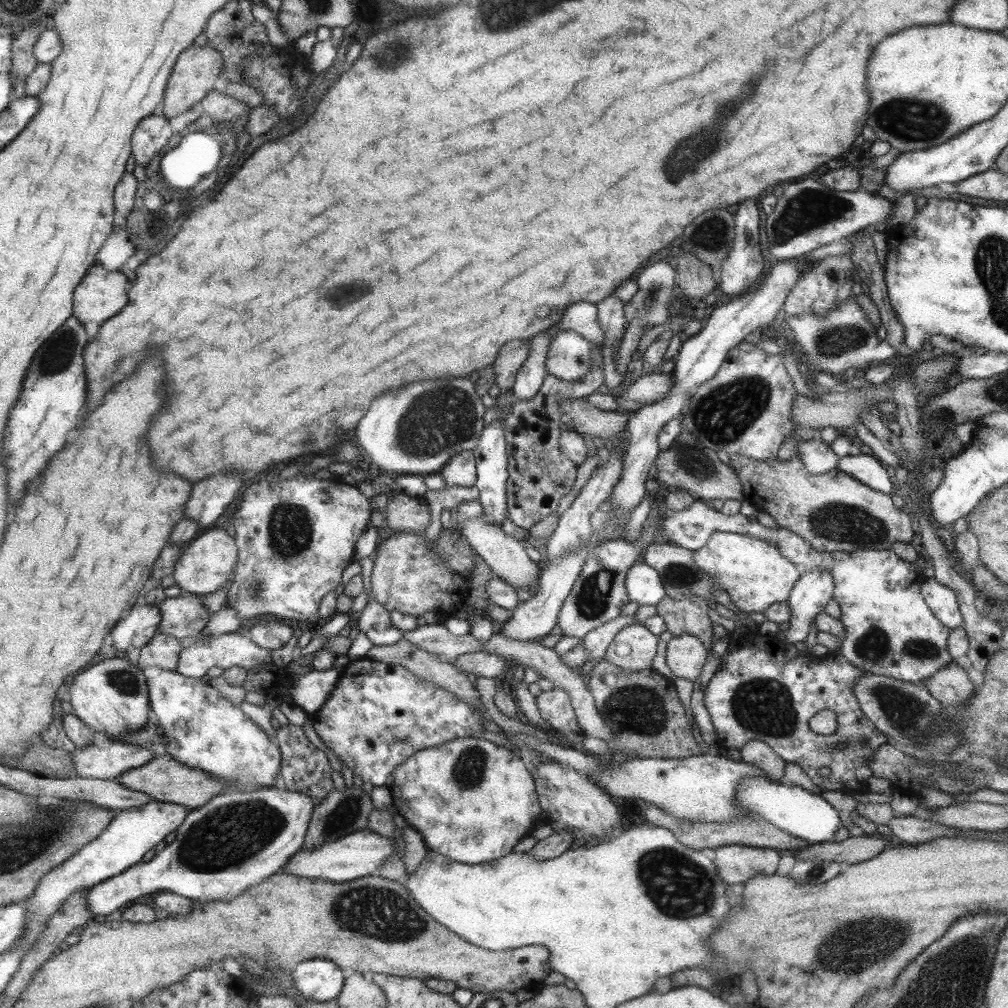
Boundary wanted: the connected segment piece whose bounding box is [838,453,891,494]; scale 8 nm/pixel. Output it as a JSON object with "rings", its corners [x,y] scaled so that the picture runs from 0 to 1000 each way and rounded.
{"rings":[[[863,450],[843,451],[832,454],[831,464],[833,468],[850,475],[856,481],[864,483],[864,486],[876,490],[884,488],[884,478],[880,468],[872,462],[868,452]]]}

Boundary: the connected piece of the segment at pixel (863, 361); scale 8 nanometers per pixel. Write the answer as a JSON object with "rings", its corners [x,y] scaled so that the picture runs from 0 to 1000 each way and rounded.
{"rings":[[[848,294],[816,313],[799,312],[796,314],[778,313],[778,317],[795,347],[794,363],[803,372],[818,369],[823,372],[837,369],[840,365],[860,365],[864,359],[880,359],[888,354],[888,346],[877,337],[870,337],[868,325],[858,317],[858,310],[850,304]]]}

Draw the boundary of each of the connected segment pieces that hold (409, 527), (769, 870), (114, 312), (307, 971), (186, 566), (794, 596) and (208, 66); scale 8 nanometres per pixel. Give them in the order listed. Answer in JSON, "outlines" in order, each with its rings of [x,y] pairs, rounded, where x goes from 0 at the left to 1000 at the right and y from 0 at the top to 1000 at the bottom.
{"outlines":[[[[393,487],[382,499],[381,524],[388,530],[420,530],[426,520],[424,502],[412,493],[396,492]]],[[[719,838],[700,845],[708,853],[713,871],[720,878],[738,878],[751,867],[768,868],[774,846],[737,838]]],[[[94,262],[73,290],[73,312],[81,320],[96,319],[101,322],[116,313],[129,299],[129,276],[126,271],[108,269]]],[[[312,950],[296,954],[289,962],[289,977],[309,993],[330,993],[340,980],[340,966],[328,951]]],[[[211,524],[209,527],[199,529],[181,544],[171,567],[173,577],[181,587],[192,590],[202,590],[217,585],[227,575],[231,560],[236,556],[236,546],[233,546],[233,541],[221,526]]],[[[807,564],[797,568],[781,592],[783,622],[779,625],[779,637],[797,637],[804,619],[816,608],[826,592],[827,573],[820,564]]],[[[190,45],[178,54],[174,61],[172,71],[165,83],[164,95],[160,111],[166,117],[173,117],[177,113],[190,109],[209,88],[214,87],[220,79],[222,63],[216,51],[208,47],[195,47]]]]}

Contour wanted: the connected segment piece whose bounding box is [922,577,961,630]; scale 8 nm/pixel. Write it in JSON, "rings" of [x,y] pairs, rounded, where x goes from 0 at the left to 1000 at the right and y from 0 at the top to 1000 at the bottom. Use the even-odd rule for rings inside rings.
{"rings":[[[926,572],[919,573],[915,579],[915,589],[928,613],[932,614],[939,624],[953,621],[953,608],[949,603],[947,588],[943,587],[943,584],[928,576]]]}

